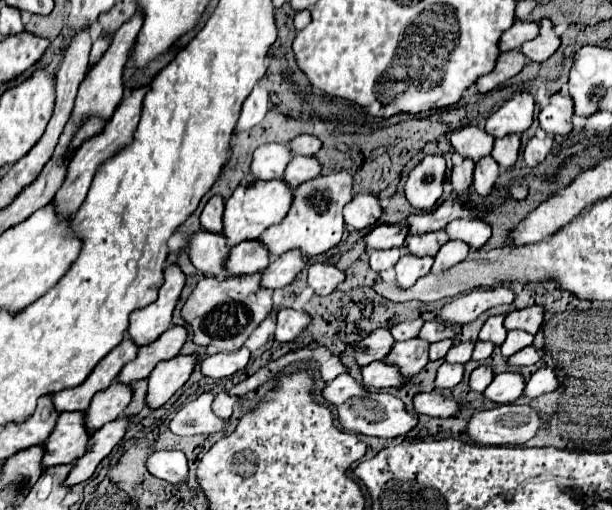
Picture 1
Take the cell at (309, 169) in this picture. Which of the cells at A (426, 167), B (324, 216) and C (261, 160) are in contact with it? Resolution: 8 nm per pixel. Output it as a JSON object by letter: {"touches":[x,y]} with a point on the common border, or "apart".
{"A":"apart","B":{"touches":[307,180]},"C":{"touches":[285,166]}}

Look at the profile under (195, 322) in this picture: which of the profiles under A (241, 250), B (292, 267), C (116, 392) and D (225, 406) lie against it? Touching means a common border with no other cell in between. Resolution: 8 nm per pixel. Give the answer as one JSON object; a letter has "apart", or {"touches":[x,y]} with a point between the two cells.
{"A":{"touches":[242,275]},"B":{"touches":[263,286]},"C":"apart","D":"apart"}

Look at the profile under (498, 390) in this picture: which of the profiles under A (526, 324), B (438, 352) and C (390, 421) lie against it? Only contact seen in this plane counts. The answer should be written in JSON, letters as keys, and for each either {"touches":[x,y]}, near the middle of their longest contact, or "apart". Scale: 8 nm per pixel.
{"A":"apart","B":"apart","C":"apart"}

